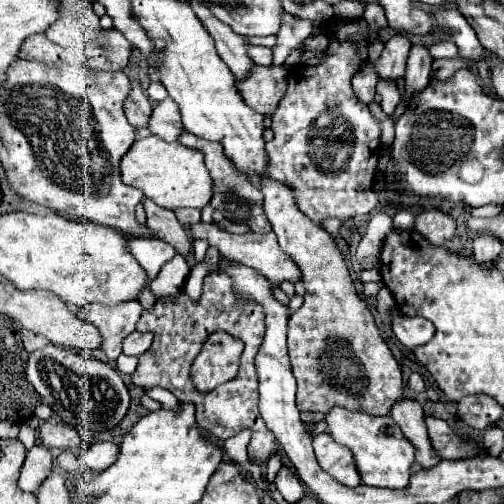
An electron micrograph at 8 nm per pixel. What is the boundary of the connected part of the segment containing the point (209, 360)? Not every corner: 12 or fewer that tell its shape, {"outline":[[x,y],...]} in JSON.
{"outline":[[214,332],[192,364],[200,392],[236,378],[242,342]]}

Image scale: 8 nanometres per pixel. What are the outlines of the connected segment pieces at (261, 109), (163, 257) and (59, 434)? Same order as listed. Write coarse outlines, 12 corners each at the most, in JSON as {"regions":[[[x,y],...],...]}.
{"regions":[[[256,66],[236,80],[244,102],[272,116],[286,92],[286,66]],[[128,238],[128,248],[152,280],[176,250],[162,240]],[[44,422],[38,434],[46,448],[70,450],[82,442],[64,422]]]}

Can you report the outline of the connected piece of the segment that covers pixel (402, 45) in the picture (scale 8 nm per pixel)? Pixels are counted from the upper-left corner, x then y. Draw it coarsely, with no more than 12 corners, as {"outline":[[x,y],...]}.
{"outline":[[394,34],[374,66],[386,82],[404,78],[410,40]]}

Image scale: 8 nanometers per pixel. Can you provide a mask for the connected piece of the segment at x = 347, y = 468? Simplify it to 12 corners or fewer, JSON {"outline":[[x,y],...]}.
{"outline":[[330,434],[312,446],[320,468],[348,488],[362,484],[352,452]]}

